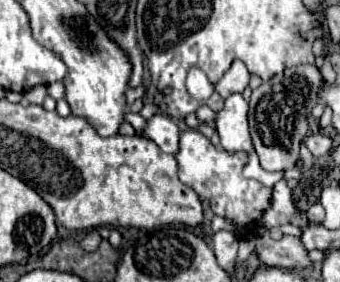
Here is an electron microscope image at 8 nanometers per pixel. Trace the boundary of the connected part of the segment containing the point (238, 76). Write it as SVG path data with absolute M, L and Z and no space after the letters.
M234 60L232 62L232 68L220 78L220 82L216 84L216 92L222 96L222 98L228 98L230 94L236 94L236 92L242 92L246 86L248 86L248 80L250 80L250 74L246 70L246 66L240 62L240 60Z

